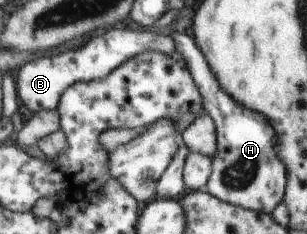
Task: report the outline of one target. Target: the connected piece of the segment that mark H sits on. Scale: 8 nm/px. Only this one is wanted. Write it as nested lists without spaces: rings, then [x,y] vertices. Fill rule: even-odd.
[[[173,29],[168,31],[177,41],[177,52],[186,58],[190,72],[194,72],[194,78],[205,96],[206,112],[217,121],[219,151],[214,161],[214,174],[210,178],[208,190],[220,200],[272,215],[274,208],[283,202],[285,186],[288,183],[284,164],[276,154],[274,128],[260,112],[244,108],[244,104],[234,100],[234,97],[222,88],[196,38],[175,33]]]

